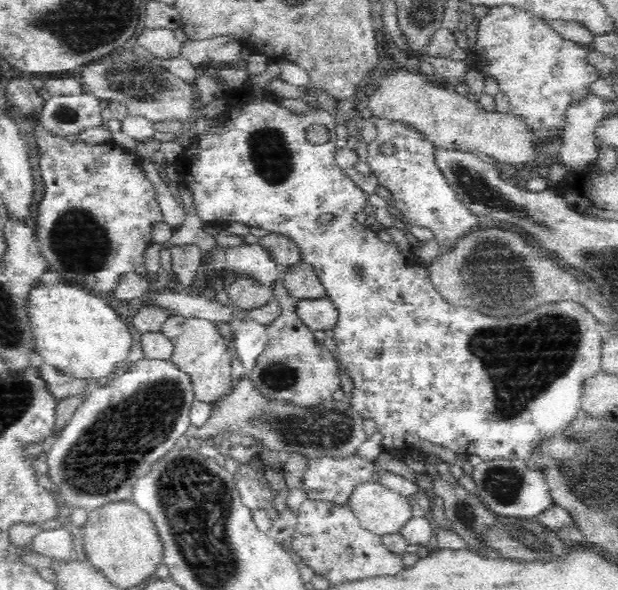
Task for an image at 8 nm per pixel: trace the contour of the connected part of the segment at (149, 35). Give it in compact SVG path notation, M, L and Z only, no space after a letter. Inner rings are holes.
M169 28L144 29L140 32L137 45L160 59L171 59L181 54L181 43Z

